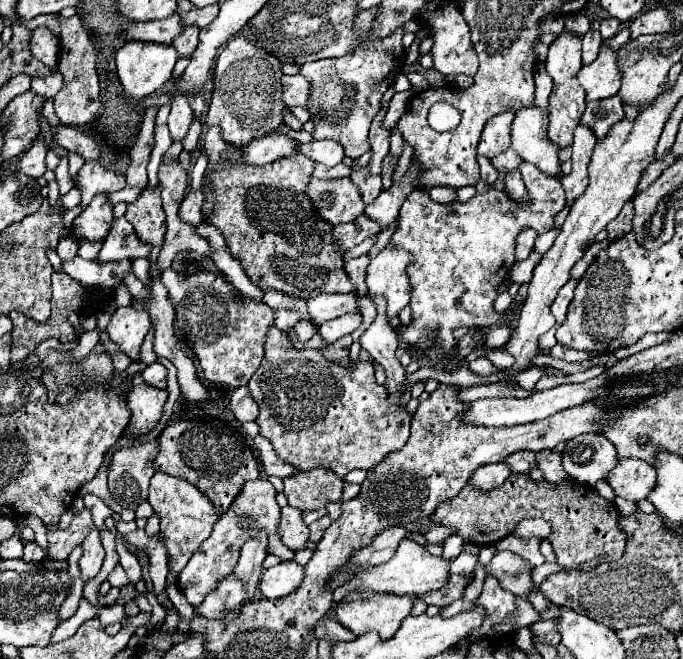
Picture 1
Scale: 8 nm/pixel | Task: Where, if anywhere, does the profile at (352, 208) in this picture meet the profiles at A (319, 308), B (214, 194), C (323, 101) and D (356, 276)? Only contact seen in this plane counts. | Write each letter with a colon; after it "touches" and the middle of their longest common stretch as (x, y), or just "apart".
A: apart
B: touches (314, 206)
C: apart
D: apart

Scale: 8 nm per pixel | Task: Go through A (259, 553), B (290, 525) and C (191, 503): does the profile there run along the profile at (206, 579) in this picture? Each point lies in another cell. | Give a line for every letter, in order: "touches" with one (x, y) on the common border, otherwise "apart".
A: touches (247, 541)
B: touches (281, 536)
C: touches (201, 543)

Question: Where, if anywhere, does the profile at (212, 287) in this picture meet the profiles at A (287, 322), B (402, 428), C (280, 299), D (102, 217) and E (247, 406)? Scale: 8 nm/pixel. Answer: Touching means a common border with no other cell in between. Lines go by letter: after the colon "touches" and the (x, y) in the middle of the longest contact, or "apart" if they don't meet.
A: touches (274, 316)
B: touches (262, 357)
C: touches (268, 305)
D: apart
E: touches (238, 387)

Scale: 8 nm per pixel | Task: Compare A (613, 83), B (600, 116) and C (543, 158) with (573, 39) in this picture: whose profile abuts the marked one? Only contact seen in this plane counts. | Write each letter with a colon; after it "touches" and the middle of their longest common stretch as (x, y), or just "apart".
A: touches (580, 83)
B: touches (583, 112)
C: touches (549, 136)

